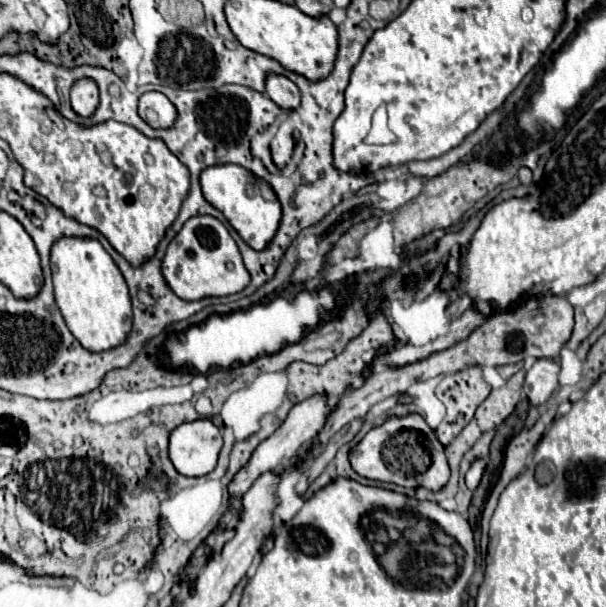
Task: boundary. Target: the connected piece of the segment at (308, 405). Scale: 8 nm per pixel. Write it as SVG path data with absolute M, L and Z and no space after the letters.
M322 395L310 397L310 399L302 401L302 403L296 403L296 405L290 409L286 421L284 421L266 441L262 441L262 443L254 449L254 453L250 455L250 461L232 477L232 481L230 481L230 485L228 485L228 493L230 493L228 503L230 503L230 507L240 507L242 495L250 489L250 485L252 485L262 473L270 471L270 473L274 473L274 475L282 475L282 473L292 465L294 457L296 457L296 455L318 435L318 431L324 427L326 415L330 413L332 407L334 407L334 401L328 399L328 397L322 397Z

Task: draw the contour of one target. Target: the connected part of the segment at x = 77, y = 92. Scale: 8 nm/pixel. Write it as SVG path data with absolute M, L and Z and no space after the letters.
M90 77L78 79L70 91L70 103L78 115L90 117L98 107L98 85Z

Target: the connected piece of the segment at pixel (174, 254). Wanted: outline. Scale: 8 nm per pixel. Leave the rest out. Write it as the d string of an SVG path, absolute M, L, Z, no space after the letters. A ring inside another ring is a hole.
M210 215L190 217L178 235L168 243L162 259L162 275L166 283L184 301L198 301L202 297L222 297L242 291L250 283L250 273L242 263L236 241L230 237L222 221Z

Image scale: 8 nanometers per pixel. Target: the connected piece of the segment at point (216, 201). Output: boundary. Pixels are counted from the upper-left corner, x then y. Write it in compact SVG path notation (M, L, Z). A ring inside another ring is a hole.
M226 163L226 165L210 165L210 167L202 169L200 185L202 185L202 193L204 193L206 201L224 213L228 223L238 231L238 235L252 249L262 251L272 241L272 237L276 235L278 223L280 223L280 217L282 217L282 207L280 207L278 197L272 191L272 187L266 181L258 179L256 175L252 175L248 169L244 169L240 165ZM248 183L254 183L254 187L256 187L254 197L248 197L244 191Z

